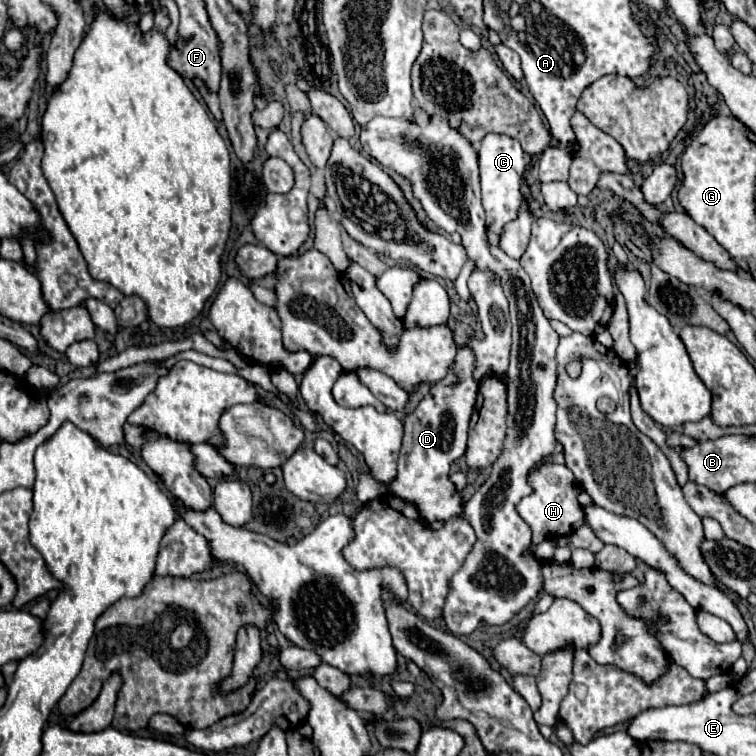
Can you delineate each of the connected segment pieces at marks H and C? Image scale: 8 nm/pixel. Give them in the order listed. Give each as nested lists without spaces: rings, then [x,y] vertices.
[[[555,462],[541,464],[539,468],[535,468],[535,472],[531,472],[529,484],[531,484],[533,492],[529,496],[521,498],[517,512],[529,524],[529,528],[533,532],[535,546],[543,540],[549,540],[549,538],[571,536],[579,526],[583,526],[585,516],[583,516],[583,508],[577,500],[581,486],[575,480],[573,472],[565,464],[555,464]]]
[[[485,134],[479,148],[479,168],[481,168],[481,194],[483,194],[483,208],[487,218],[487,230],[499,234],[507,220],[515,218],[523,196],[519,196],[519,180],[525,174],[525,168],[531,164],[531,156],[521,148],[519,140],[507,134]]]

